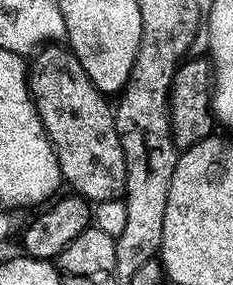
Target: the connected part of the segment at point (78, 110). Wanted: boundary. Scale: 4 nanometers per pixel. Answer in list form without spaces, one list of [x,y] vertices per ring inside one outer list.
[[[51,42],[40,47],[34,53],[29,64],[29,87],[31,97],[35,101],[35,109],[43,122],[43,128],[55,148],[55,157],[59,163],[59,175],[72,193],[78,194],[88,202],[101,200],[117,200],[126,193],[127,171],[125,170],[125,154],[121,150],[121,138],[117,138],[115,114],[108,97],[93,86],[89,74],[85,74],[85,66],[77,62],[71,49],[59,42]]]

